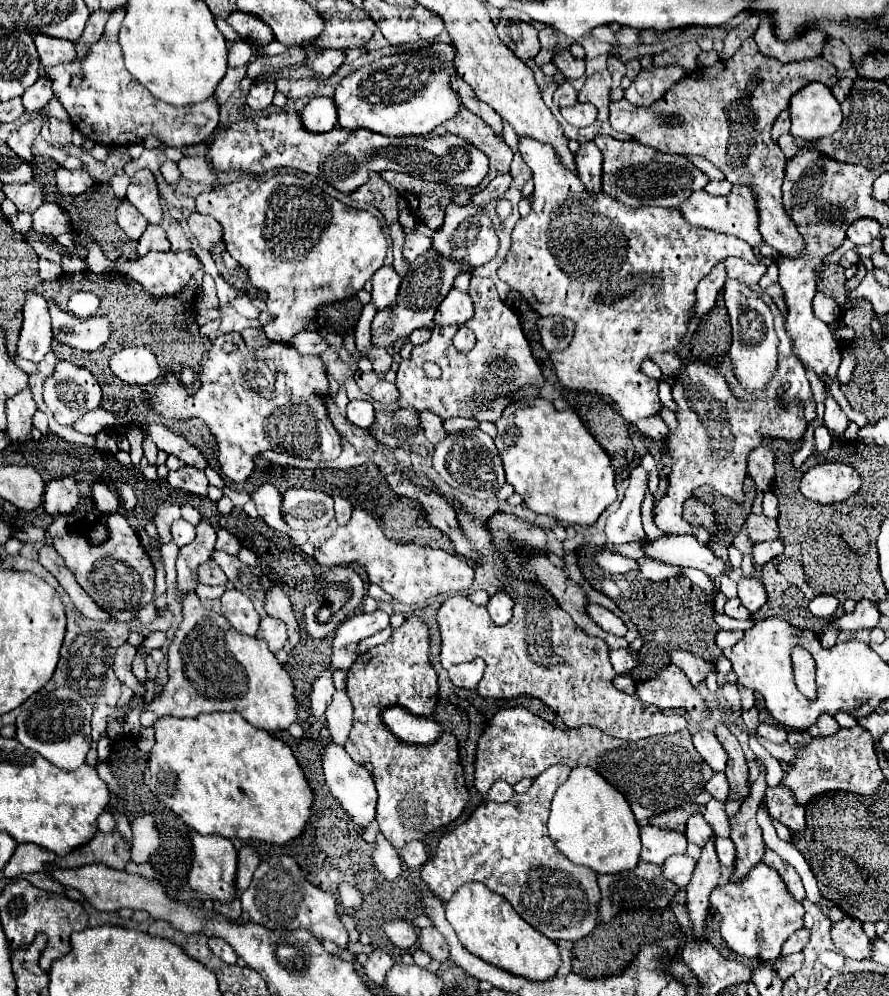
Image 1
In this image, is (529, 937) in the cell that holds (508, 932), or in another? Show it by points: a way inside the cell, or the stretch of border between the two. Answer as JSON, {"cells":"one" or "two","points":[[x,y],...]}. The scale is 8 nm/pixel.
{"cells":"one","points":[[519,935]]}

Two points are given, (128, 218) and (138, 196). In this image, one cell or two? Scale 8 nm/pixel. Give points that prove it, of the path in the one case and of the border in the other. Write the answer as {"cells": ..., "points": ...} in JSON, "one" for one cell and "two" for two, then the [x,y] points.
{"cells":"two","points":[[126,198],[133,205],[133,208],[136,208],[137,212],[140,212],[140,215],[145,217],[145,220],[148,221],[149,225]]}

